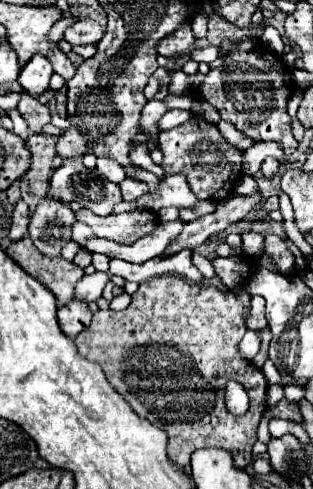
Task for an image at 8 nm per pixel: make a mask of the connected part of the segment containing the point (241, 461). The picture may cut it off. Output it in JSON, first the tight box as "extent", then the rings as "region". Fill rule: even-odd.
{"extent":[75,276,269,470],"region":[[[157,276],[157,278],[151,280],[151,282],[139,284],[139,290],[133,294],[131,304],[129,304],[123,312],[113,312],[113,310],[99,310],[99,312],[95,312],[91,326],[89,326],[87,330],[83,330],[83,332],[75,338],[75,344],[77,344],[79,354],[81,354],[83,358],[87,358],[87,360],[99,362],[99,366],[103,368],[103,372],[105,372],[109,384],[129,402],[129,406],[131,406],[141,418],[149,420],[149,422],[155,424],[155,426],[165,428],[165,432],[169,434],[169,448],[167,448],[169,458],[171,458],[175,464],[183,466],[185,470],[189,470],[189,458],[191,458],[191,454],[193,454],[197,448],[209,448],[209,446],[211,446],[211,448],[225,448],[225,450],[229,450],[229,452],[233,454],[233,458],[235,458],[235,466],[237,466],[237,468],[247,468],[247,466],[251,464],[251,460],[253,460],[251,448],[253,448],[253,444],[257,442],[257,426],[259,426],[259,420],[261,420],[265,408],[263,408],[263,406],[257,406],[255,402],[251,402],[251,406],[249,406],[249,410],[247,410],[245,414],[235,416],[235,414],[231,414],[231,412],[225,408],[225,388],[223,388],[223,384],[227,384],[227,380],[249,380],[249,384],[265,384],[265,398],[267,398],[267,386],[269,386],[267,378],[263,376],[263,372],[261,372],[253,362],[249,364],[247,360],[243,360],[243,356],[239,356],[239,348],[237,348],[237,346],[239,346],[239,340],[241,340],[243,334],[247,332],[243,312],[245,312],[245,308],[249,308],[249,298],[251,298],[251,296],[249,296],[245,290],[241,290],[239,294],[235,294],[235,292],[231,292],[231,290],[219,290],[219,288],[215,288],[215,286],[187,284],[187,282],[183,282],[181,278],[175,278],[175,276]]]}

